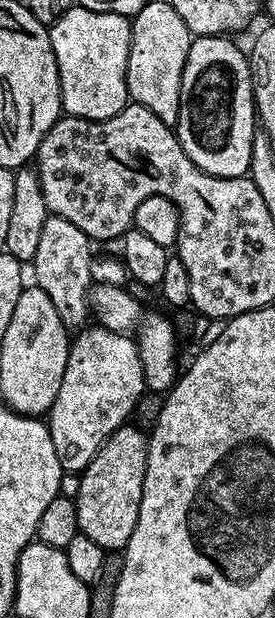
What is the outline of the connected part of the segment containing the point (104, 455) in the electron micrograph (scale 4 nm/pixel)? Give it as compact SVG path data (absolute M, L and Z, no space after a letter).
M138 425L118 426L101 444L91 463L79 474L79 491L74 498L79 533L89 536L89 540L93 540L93 544L100 546L104 552L122 551L127 545L129 536L133 536L133 528L137 528L137 512L141 508L143 481L147 467L147 440L148 435Z

